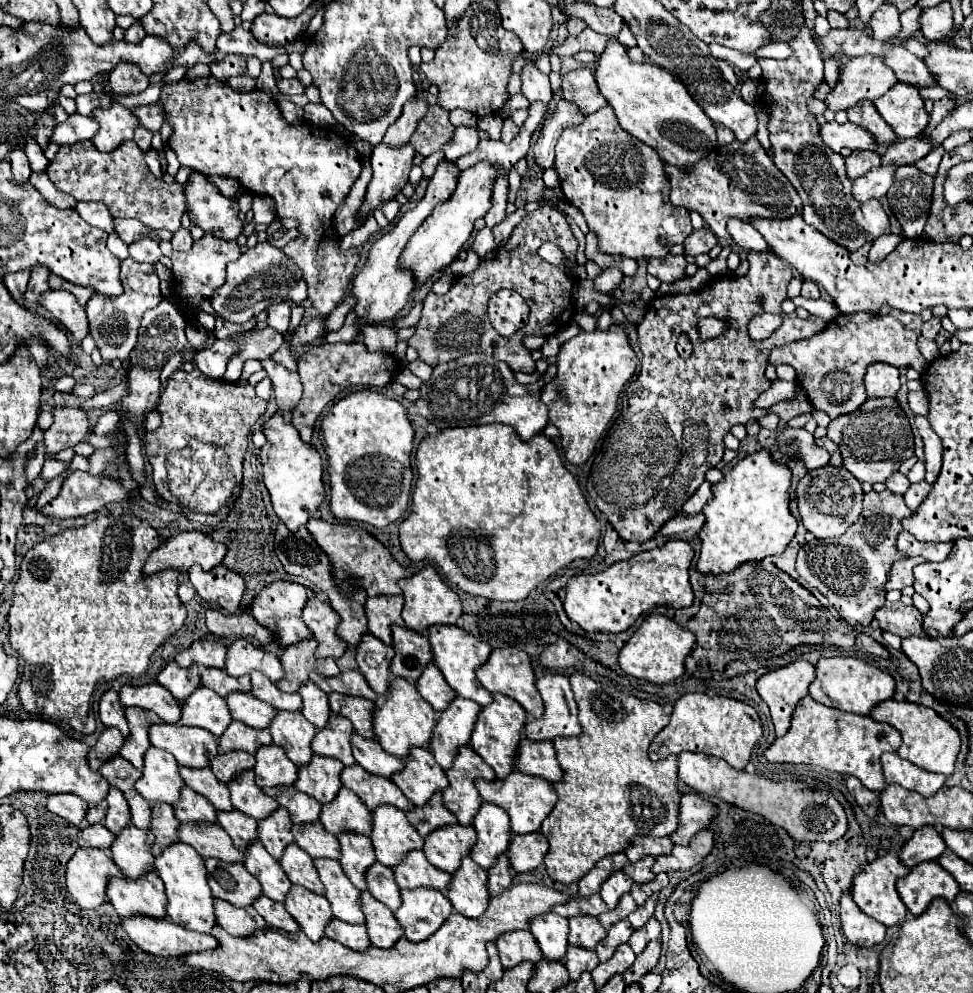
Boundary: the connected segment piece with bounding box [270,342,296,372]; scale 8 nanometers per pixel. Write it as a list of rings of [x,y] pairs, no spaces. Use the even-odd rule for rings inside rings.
[[[284,342],[282,344],[282,348],[278,348],[270,358],[274,358],[276,362],[280,362],[282,366],[286,366],[286,368],[290,368],[292,372],[296,372],[296,360],[294,360],[294,356],[292,356],[292,350],[288,348],[288,344]]]

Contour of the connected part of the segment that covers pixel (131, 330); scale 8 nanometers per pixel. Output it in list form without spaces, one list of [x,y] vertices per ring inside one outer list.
[[[126,258],[122,260],[122,266],[120,266],[120,280],[124,286],[124,294],[110,298],[110,296],[102,296],[100,292],[96,292],[86,304],[86,314],[90,320],[90,334],[96,340],[96,346],[104,362],[126,360],[130,356],[136,344],[136,336],[138,336],[138,328],[140,328],[140,320],[144,312],[154,308],[162,300],[154,264],[140,264],[132,258]]]

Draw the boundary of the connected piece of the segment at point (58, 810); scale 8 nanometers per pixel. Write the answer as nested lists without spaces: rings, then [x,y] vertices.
[[[50,794],[48,804],[46,804],[50,812],[72,822],[74,826],[82,826],[88,806],[90,804],[86,804],[80,796],[72,796],[72,794]]]

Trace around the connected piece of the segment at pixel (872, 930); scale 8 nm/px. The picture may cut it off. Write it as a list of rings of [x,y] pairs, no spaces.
[[[844,892],[840,898],[840,918],[842,918],[842,928],[844,936],[854,944],[854,946],[864,946],[870,948],[874,944],[880,944],[886,936],[884,924],[874,922],[870,916],[866,916],[852,900],[850,892]]]

